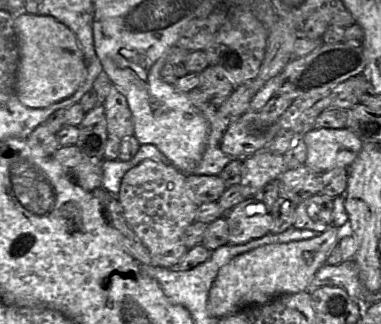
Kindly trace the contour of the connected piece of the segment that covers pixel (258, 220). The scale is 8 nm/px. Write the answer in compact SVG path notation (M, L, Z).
M246 198L223 216L228 223L228 243L244 244L270 233L273 217L265 204Z

